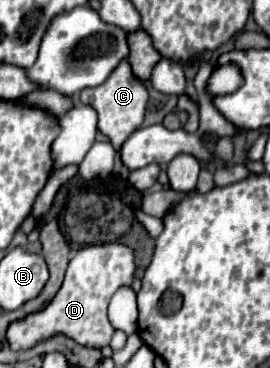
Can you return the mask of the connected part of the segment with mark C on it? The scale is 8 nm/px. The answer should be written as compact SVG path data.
M122 60L104 84L94 86L94 88L84 88L80 92L80 102L86 104L86 106L92 106L98 112L98 130L104 136L108 136L112 146L118 150L122 146L124 138L128 138L128 134L132 134L136 128L142 126L146 106L148 106L148 90L132 74L130 64L126 60Z

